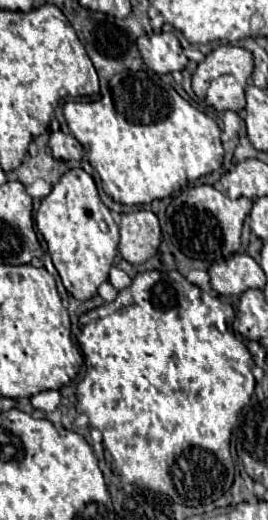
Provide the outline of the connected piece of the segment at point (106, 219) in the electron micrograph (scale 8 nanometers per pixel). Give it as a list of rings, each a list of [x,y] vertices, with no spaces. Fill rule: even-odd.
[[[83,168],[65,172],[49,196],[43,198],[35,222],[37,230],[47,240],[53,266],[57,268],[67,292],[77,300],[89,300],[95,296],[113,266],[119,244],[119,228],[113,222],[111,212],[101,202],[93,178]]]

